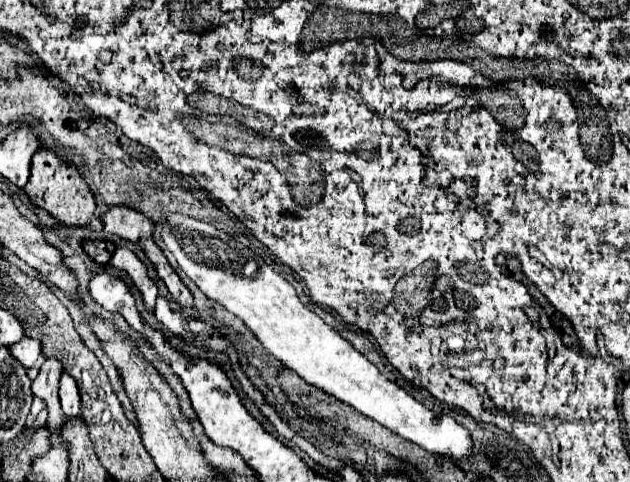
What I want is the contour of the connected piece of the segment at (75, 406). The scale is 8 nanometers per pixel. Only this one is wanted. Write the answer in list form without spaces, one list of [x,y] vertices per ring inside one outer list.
[[[70,375],[60,377],[60,405],[68,419],[74,419],[80,415],[80,393],[76,387],[76,381]]]

